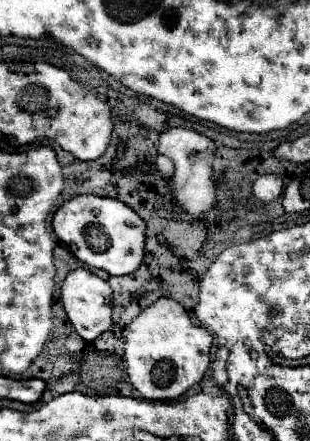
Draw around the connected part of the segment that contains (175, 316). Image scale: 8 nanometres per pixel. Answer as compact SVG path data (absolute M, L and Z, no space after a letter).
M159 298L127 326L125 360L129 382L145 400L175 400L201 382L211 360L211 342L211 334L191 324L187 310L179 302Z

